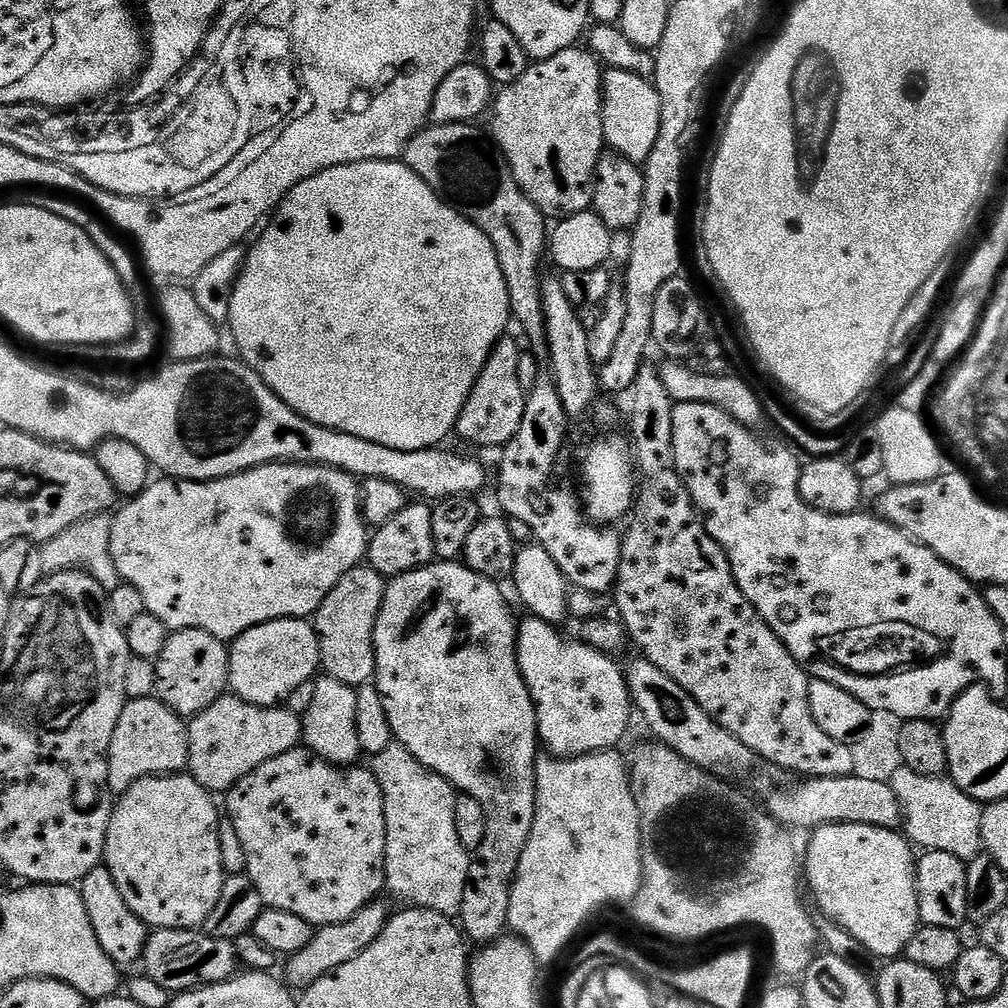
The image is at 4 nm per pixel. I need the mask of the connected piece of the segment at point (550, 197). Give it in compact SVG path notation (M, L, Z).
M573 46L554 54L554 58L529 63L526 74L522 74L518 82L501 87L491 105L494 143L508 163L518 186L545 218L552 219L553 216L553 221L559 222L593 207L596 167L606 151L602 126L603 87L600 61L583 47Z

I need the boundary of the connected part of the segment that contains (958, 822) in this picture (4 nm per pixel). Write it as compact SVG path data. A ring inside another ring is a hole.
M902 765L889 784L898 798L905 835L913 845L925 851L952 854L965 862L981 853L983 807L949 777L916 774Z

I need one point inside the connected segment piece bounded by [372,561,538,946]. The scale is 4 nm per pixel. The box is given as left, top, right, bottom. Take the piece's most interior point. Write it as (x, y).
(447, 669)

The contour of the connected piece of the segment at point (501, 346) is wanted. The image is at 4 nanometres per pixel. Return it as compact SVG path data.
M505 338L494 346L490 358L486 358L486 366L482 366L482 374L478 374L478 382L474 382L474 390L470 390L470 398L466 406L462 406L462 414L454 429L455 435L461 436L468 444L477 444L480 448L503 449L518 434L522 426L522 414L526 390L522 382L518 382L518 362L522 349L511 338Z

